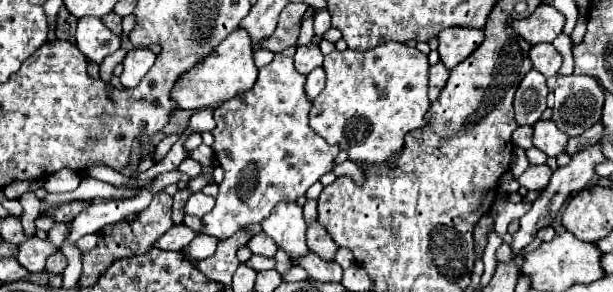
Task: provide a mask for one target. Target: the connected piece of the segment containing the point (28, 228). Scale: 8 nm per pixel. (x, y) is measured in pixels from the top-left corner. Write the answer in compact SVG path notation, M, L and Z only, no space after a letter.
M27 191L19 197L21 205L23 205L23 229L25 229L25 235L33 235L35 233L35 219L39 215L39 207L41 207L41 201L37 199L37 195L33 191Z

